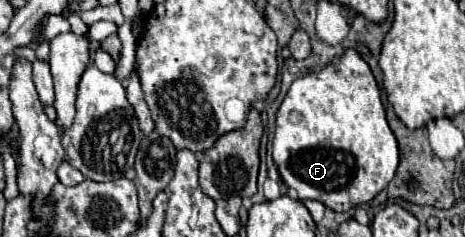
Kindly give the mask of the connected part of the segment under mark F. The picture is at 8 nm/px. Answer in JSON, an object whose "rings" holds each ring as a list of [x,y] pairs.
{"rings":[[[348,48],[338,62],[294,80],[276,114],[272,158],[286,186],[294,188],[300,200],[318,200],[336,212],[370,202],[388,186],[398,168],[400,152],[396,136],[388,126],[374,74],[356,50]]]}

